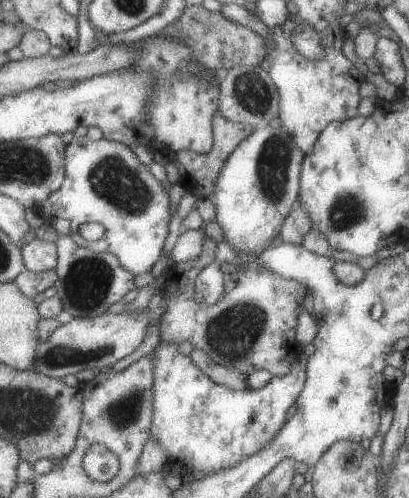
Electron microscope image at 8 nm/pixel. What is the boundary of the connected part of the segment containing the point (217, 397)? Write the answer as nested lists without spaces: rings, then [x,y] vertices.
[[[161,340],[153,352],[152,437],[169,456],[162,473],[167,476],[167,472],[175,472],[187,478],[197,470],[208,475],[231,470],[269,446],[289,422],[289,410],[298,402],[308,379],[310,356],[301,352],[291,374],[273,376],[262,389],[233,390],[217,384],[191,356],[181,352],[179,345]]]

